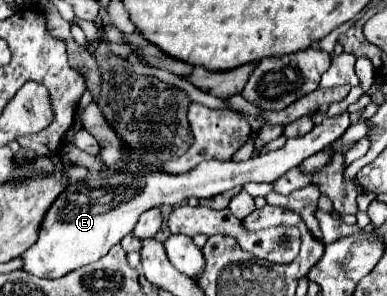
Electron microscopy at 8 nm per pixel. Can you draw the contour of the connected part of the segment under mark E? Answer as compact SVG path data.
M343 111L337 117L327 117L323 123L315 125L313 131L309 131L307 135L287 139L285 147L269 151L267 155L251 157L241 163L205 161L199 163L199 167L195 167L193 171L181 175L169 175L159 171L147 175L113 173L95 179L87 177L85 181L75 181L57 197L57 201L49 209L49 215L45 215L45 223L41 225L41 235L37 243L23 255L23 269L37 277L47 277L47 279L63 277L69 271L107 255L107 251L113 245L117 245L125 235L133 231L143 211L161 205L179 205L189 197L197 199L215 197L233 187L243 187L249 181L273 183L289 169L297 167L303 159L339 139L347 127L349 127L349 111Z

